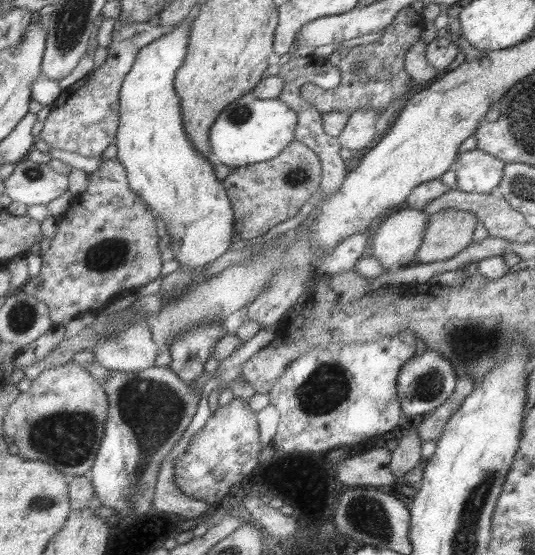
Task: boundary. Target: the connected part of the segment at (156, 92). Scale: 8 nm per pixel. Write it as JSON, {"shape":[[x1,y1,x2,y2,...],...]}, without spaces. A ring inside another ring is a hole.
{"shape":[[185,18,165,35,152,41,135,54,135,60,125,74,118,92,118,125,116,130,116,159,123,165,129,188,151,208,155,220,164,229,170,247,168,257,179,263,177,271,193,271,204,268,231,248,234,234,232,208,222,182,217,180,211,167,213,159,201,155,193,143,189,143,183,131,179,95,173,88,175,71,185,58,191,18]]}

